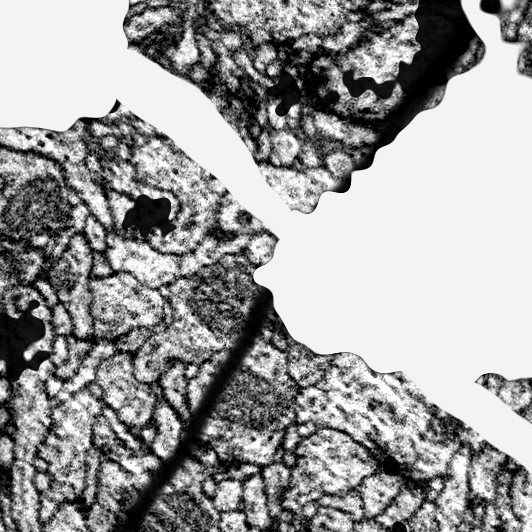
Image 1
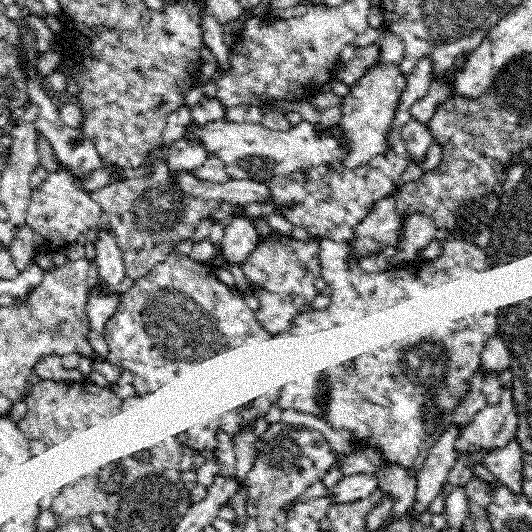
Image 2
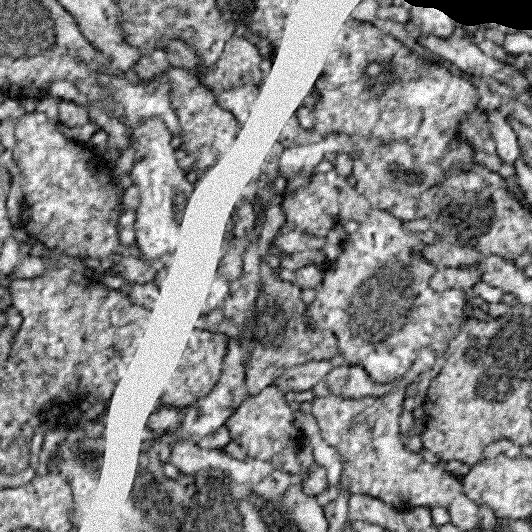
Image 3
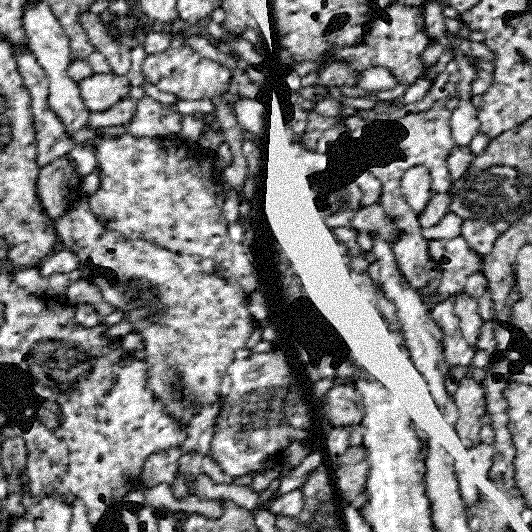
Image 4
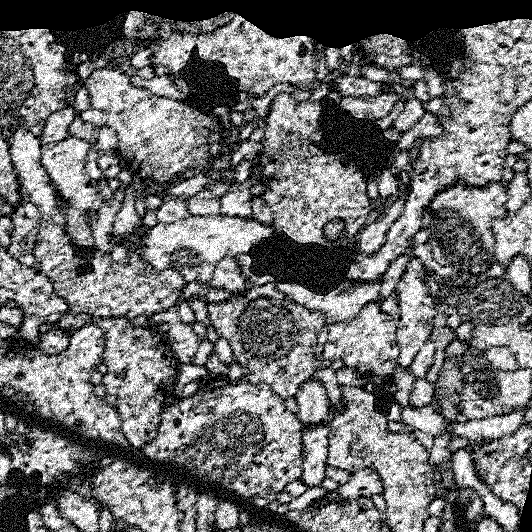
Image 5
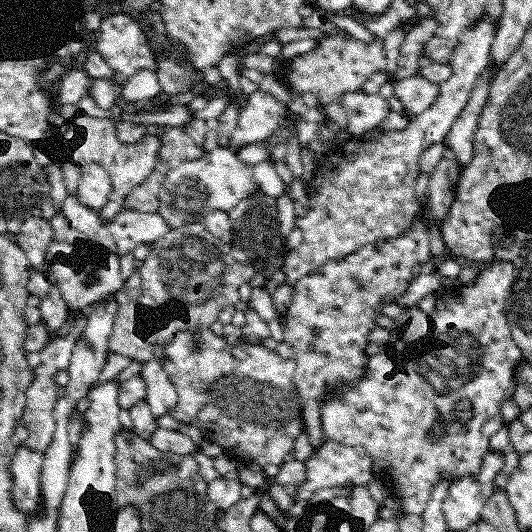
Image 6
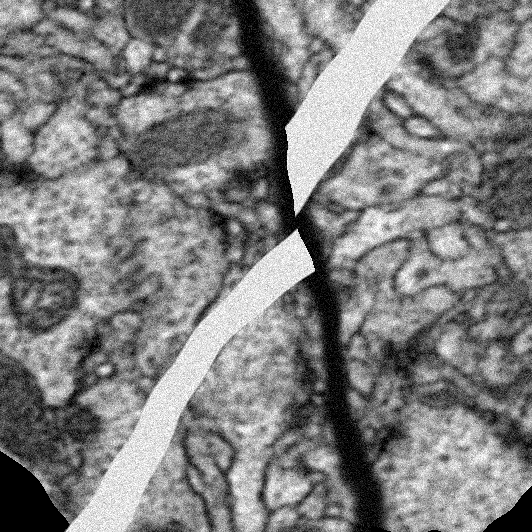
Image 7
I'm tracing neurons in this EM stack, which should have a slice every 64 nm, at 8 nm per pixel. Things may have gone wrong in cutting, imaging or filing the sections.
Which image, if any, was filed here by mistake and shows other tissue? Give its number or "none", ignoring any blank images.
none

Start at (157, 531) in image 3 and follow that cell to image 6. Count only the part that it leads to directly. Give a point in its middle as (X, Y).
(9, 184)

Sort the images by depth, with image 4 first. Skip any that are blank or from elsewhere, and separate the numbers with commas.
4, 6, 7, 1, 5, 2, 3

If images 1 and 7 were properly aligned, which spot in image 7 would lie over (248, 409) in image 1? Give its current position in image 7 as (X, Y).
(175, 135)

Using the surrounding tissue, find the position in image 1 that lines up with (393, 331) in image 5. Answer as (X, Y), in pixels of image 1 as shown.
(97, 291)

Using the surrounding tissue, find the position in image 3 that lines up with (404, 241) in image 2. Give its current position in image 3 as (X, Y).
(253, 71)

